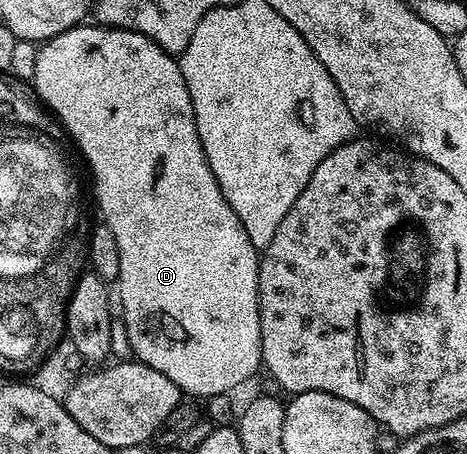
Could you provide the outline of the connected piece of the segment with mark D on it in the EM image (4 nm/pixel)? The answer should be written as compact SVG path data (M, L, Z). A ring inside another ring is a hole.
M81 23L73 27L73 29L62 31L62 35L50 38L49 41L43 42L37 49L40 50L37 51L36 62L32 65L32 81L36 84L37 93L35 93L35 96L51 110L55 120L59 122L59 124L60 121L64 124L65 131L76 140L76 145L80 148L81 155L88 160L88 169L92 172L93 183L96 184L96 205L100 208L101 215L104 216L101 217L103 224L108 225L110 231L114 231L114 240L118 243L118 255L120 256L120 276L118 278L120 301L118 297L118 309L119 312L120 309L124 312L124 314L122 314L122 320L126 327L126 335L128 336L127 348L129 350L132 349L131 356L135 358L135 360L142 362L143 365L154 367L154 371L162 371L162 375L166 375L166 379L170 379L170 383L174 383L179 387L181 394L188 396L189 393L190 396L201 397L201 399L228 394L232 387L237 386L242 380L257 376L262 369L262 362L260 360L260 288L258 287L261 254L254 247L254 243L250 243L250 235L246 235L246 231L242 231L242 223L238 219L238 215L234 215L234 207L230 207L230 203L226 203L226 199L222 195L222 187L218 187L218 179L214 179L214 171L210 171L210 163L206 163L206 151L202 151L202 143L204 141L198 139L196 114L190 101L190 91L186 91L186 79L182 79L179 60L177 60L173 54L167 53L162 47L158 47L158 43L154 43L154 39L146 39L146 35L142 35L138 31L109 29L107 25L97 25L95 23Z

